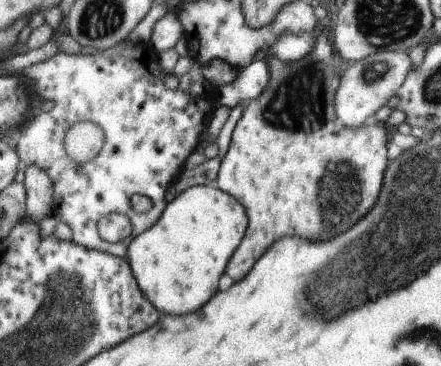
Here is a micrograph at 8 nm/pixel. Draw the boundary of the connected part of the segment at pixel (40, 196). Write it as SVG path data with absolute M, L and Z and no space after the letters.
M32 165L23 168L27 188L27 216L29 221L42 222L53 210L54 181L46 170Z

